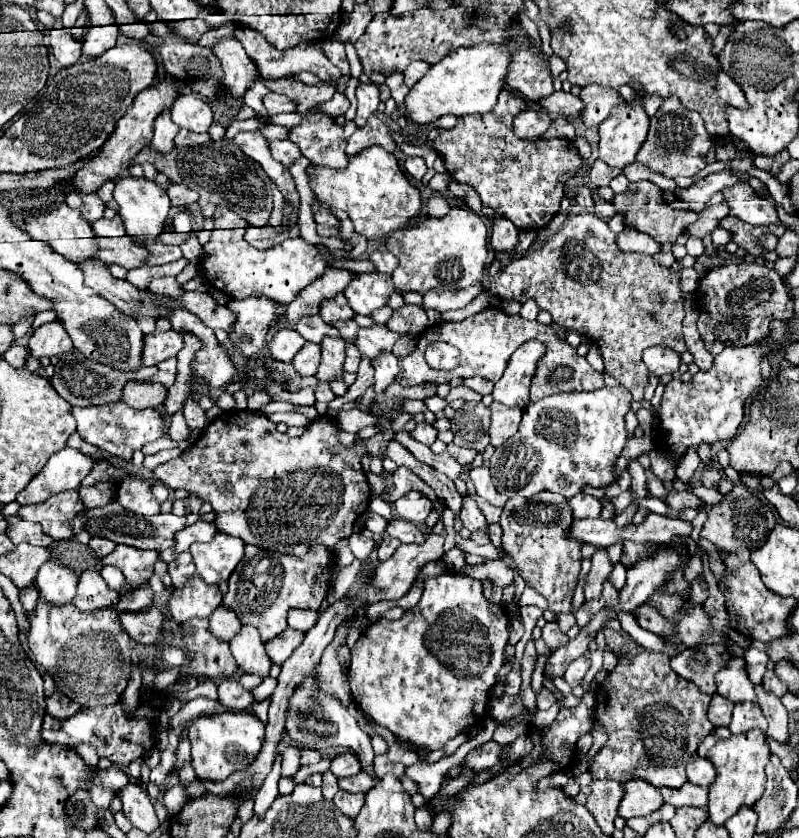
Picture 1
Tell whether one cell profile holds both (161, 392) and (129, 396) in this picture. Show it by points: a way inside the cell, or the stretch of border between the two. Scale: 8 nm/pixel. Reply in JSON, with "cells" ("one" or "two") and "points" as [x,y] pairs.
{"cells":"one","points":[[145,391]]}

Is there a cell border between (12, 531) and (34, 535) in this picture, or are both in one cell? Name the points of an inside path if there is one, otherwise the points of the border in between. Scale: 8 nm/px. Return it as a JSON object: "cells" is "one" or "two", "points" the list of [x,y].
{"cells":"one","points":[[23,528]]}

